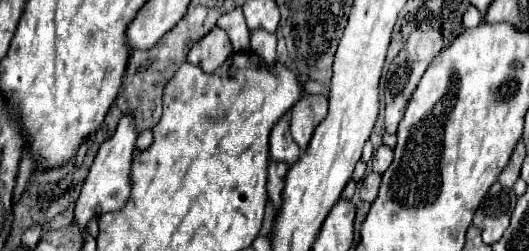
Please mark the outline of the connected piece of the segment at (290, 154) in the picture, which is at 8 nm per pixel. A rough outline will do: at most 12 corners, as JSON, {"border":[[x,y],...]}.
{"border":[[286,114],[272,128],[270,158],[288,162],[300,158],[290,136],[290,116]]}

